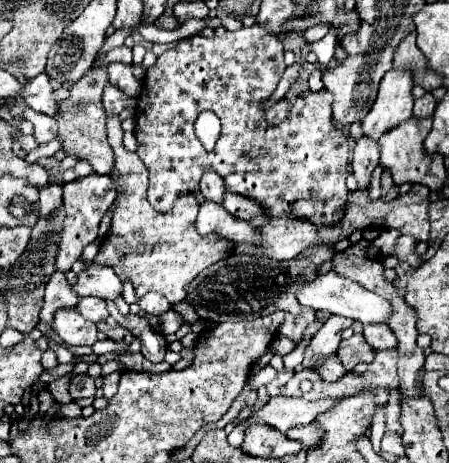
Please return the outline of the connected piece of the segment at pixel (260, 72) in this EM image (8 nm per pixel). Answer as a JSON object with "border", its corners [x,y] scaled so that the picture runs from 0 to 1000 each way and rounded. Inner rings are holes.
{"border":[[[579,56],[535,60],[499,78],[454,82],[445,73],[401,86],[388,104],[352,121],[347,138],[325,151],[316,199],[303,225],[298,294],[307,307],[303,333],[334,371],[330,432],[352,458],[379,458],[396,423],[414,423],[441,406],[454,367],[477,367],[494,380],[508,415],[530,415],[570,432],[592,449],[597,467],[637,462],[646,471],[690,475],[704,488],[735,488],[762,471],[762,445],[775,423],[775,298],[739,263],[739,203],[731,194],[673,199],[659,212],[637,263],[601,276],[588,259],[584,220],[615,194],[619,173],[637,147],[624,82],[606,82]],[[450,238],[477,242],[494,263],[494,289],[472,328],[454,324],[432,294],[432,259]]]}

